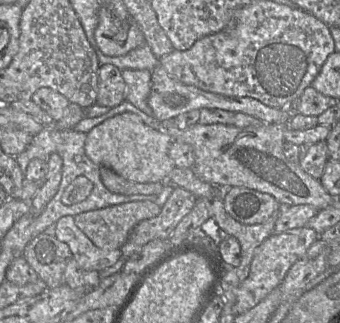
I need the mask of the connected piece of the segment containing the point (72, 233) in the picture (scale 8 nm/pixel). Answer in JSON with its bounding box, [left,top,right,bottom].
[55,215,122,271]

